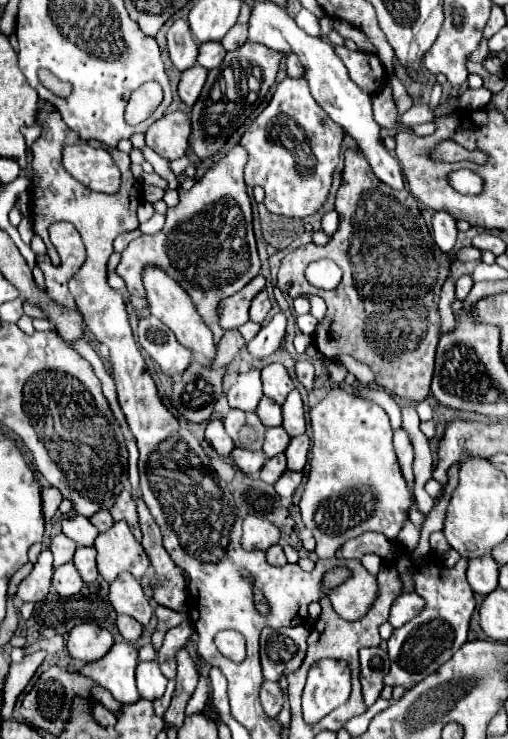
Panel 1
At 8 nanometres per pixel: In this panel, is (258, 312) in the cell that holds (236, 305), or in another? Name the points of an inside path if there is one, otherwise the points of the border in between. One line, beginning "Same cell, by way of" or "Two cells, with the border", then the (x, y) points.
Two cells, with the border (250, 320), (249, 310), (251, 302), (253, 301), (253, 298), (255, 298), (255, 296), (257, 296), (257, 294), (261, 292), (261, 290), (264, 290)

